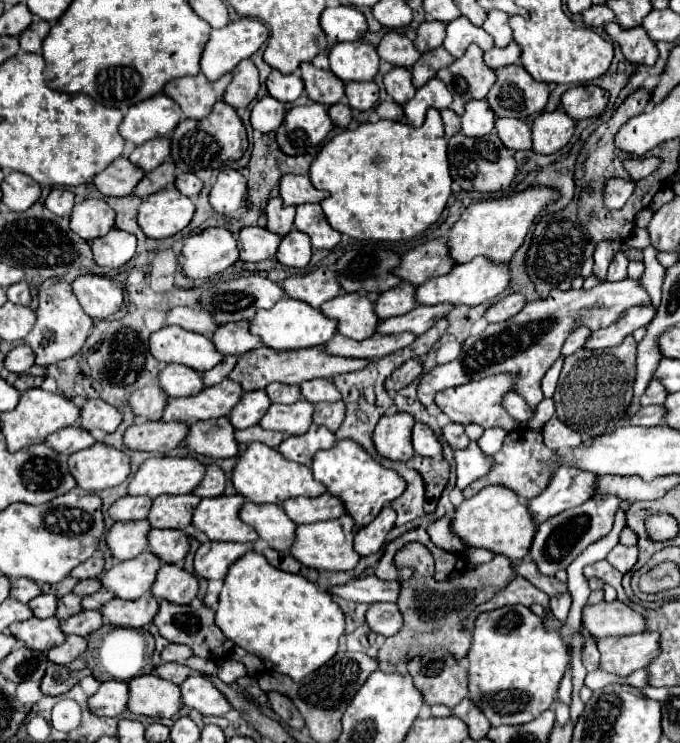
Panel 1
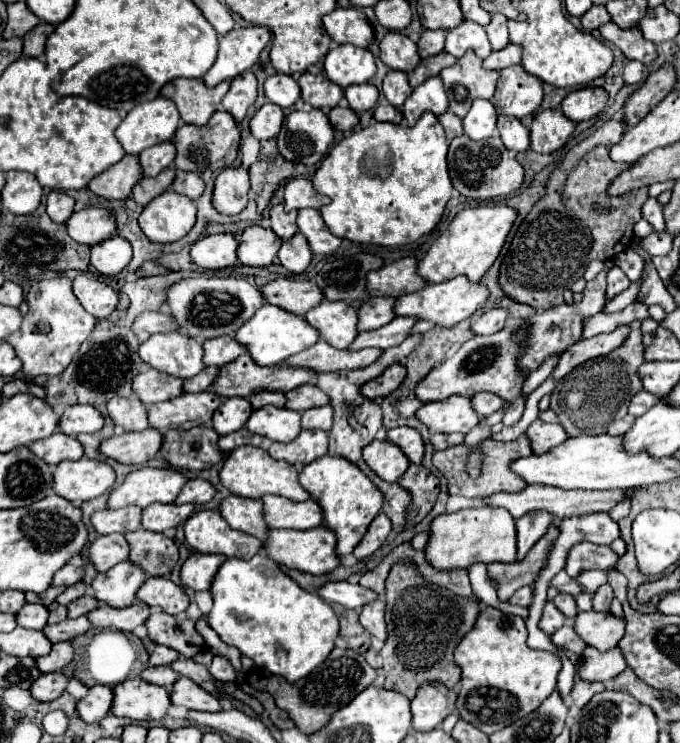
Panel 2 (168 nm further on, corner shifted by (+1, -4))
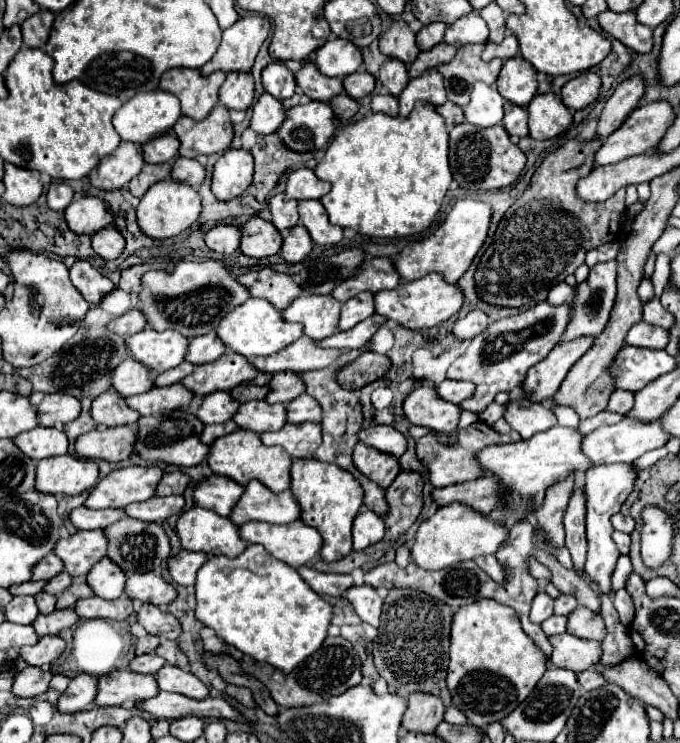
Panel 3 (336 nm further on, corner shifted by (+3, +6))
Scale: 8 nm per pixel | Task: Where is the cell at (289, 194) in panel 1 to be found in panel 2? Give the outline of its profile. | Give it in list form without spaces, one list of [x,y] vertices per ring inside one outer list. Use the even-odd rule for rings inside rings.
[[[296,177],[296,179],[290,179],[286,183],[286,189],[284,189],[284,207],[286,207],[286,211],[304,209],[304,207],[320,209],[322,205],[328,205],[328,203],[330,203],[330,199],[326,195],[320,195],[312,187],[312,181],[306,179],[306,177]]]

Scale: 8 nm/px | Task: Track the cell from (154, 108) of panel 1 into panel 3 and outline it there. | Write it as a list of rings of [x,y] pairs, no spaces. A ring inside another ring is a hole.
[[[168,91],[138,93],[126,101],[112,123],[122,141],[144,143],[174,127],[180,117],[180,101]]]

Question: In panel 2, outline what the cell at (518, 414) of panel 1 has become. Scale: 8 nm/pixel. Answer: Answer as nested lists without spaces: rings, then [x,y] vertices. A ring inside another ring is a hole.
[[[478,393],[478,395],[472,395],[472,407],[482,417],[488,417],[490,413],[498,411],[502,405],[504,405],[504,399],[500,399],[494,393]]]

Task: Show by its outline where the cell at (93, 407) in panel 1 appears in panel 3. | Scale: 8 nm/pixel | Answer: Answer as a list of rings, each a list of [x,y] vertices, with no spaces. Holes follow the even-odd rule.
[[[64,393],[46,395],[38,405],[38,423],[42,427],[58,427],[78,419],[80,411],[82,411],[80,401],[72,395]]]

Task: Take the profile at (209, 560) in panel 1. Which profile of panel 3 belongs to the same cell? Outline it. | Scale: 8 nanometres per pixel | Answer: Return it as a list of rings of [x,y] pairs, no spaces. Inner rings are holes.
[[[182,549],[180,553],[172,555],[168,559],[168,569],[170,569],[170,575],[172,579],[178,583],[178,585],[184,585],[184,587],[192,587],[196,583],[196,573],[198,569],[208,561],[208,555],[206,553],[196,553],[196,551],[186,551]]]

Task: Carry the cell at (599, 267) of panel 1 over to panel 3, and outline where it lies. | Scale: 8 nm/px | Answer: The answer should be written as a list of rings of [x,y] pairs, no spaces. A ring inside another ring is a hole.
[[[540,301],[518,315],[488,325],[488,329],[478,337],[474,337],[466,353],[460,355],[448,369],[450,379],[464,379],[476,383],[474,397],[462,401],[460,407],[476,415],[482,415],[484,409],[494,401],[496,393],[512,391],[514,387],[518,387],[526,379],[528,369],[538,361],[542,361],[554,349],[554,345],[560,343],[570,319],[572,319],[570,303],[562,303],[554,307],[548,301]],[[510,333],[518,335],[518,339],[508,339]]]

